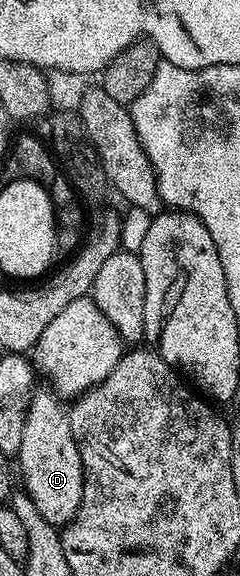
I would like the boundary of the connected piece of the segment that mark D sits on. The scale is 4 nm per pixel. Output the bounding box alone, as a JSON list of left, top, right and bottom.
[18,388,84,527]

